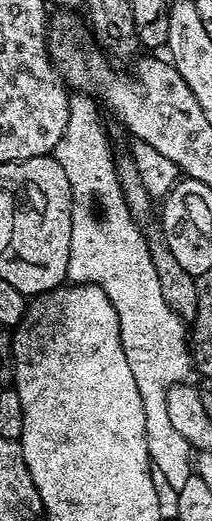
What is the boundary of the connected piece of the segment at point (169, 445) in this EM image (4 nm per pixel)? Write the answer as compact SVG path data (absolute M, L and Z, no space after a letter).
M76 93L69 98L70 117L66 121L66 133L62 133L62 141L56 146L54 157L72 186L72 198L77 204L88 203L96 199L100 206L100 219L95 219L88 211L73 210L72 232L70 233L70 261L68 262L68 279L72 283L97 283L110 297L110 305L118 313L120 340L126 353L126 361L130 365L130 373L134 373L134 381L138 381L138 393L142 393L142 405L146 413L146 449L152 460L155 474L173 492L182 489L186 480L194 474L194 449L174 429L170 416L166 413L166 393L175 383L183 383L189 378L188 370L193 370L194 364L190 354L190 339L186 334L186 323L180 319L177 312L162 297L158 275L151 261L150 249L145 239L141 224L135 222L131 211L120 191L119 178L116 175L117 160L112 157L112 147L108 144L108 135L100 124L101 108L97 102L86 93Z

